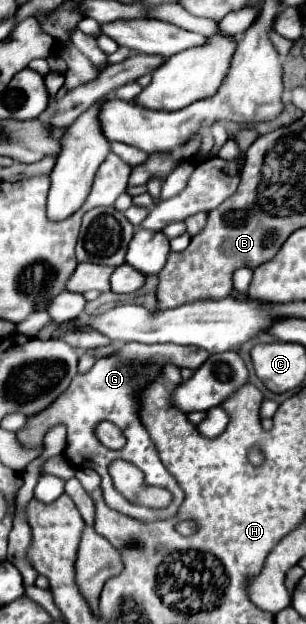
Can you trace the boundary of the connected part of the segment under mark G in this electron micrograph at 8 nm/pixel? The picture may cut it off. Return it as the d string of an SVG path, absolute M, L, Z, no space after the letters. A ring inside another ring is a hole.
M122 344L118 346L112 354L108 356L100 356L96 358L94 366L86 372L86 374L78 374L70 386L42 412L30 416L26 420L26 426L20 428L16 432L18 442L26 448L40 448L44 434L56 426L56 424L64 424L66 426L66 448L64 448L64 456L66 460L76 466L76 456L82 458L84 466L96 470L102 476L102 492L104 492L104 500L106 504L130 518L136 518L140 522L154 522L154 520L164 520L164 518L174 518L182 500L184 500L184 492L178 486L178 482L170 476L170 472L164 468L164 464L160 462L158 450L154 446L154 442L150 440L144 424L140 422L138 416L138 394L140 390L152 382L152 380L160 380L162 374L162 366L166 364L174 364L178 368L192 368L196 370L198 366L202 366L202 362L206 362L210 354L206 354L206 350L198 350L192 346L174 346L174 344ZM102 420L110 420L116 426L122 428L124 436L126 436L126 446L122 450L106 450L100 448L96 436L94 436L94 428L98 422ZM112 460L128 460L132 464L136 464L142 472L144 472L144 484L146 486L160 486L166 488L174 494L174 502L170 504L170 508L166 510L148 510L148 508L120 508L120 492L114 490L112 486L112 478L108 474L108 464Z

